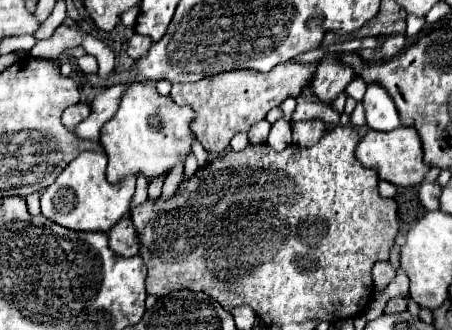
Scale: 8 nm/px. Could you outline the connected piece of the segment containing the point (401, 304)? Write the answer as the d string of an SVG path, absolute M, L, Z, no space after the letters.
M404 296L404 298L392 298L392 300L388 300L388 304L386 304L386 314L396 314L396 312L404 312L408 308L408 296Z

